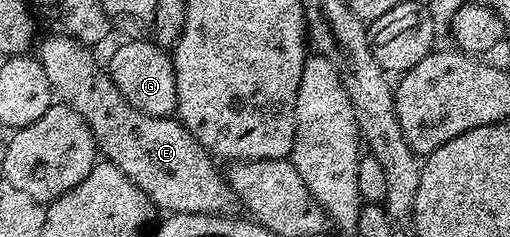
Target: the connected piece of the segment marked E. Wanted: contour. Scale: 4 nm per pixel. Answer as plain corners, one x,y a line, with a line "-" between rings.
57,34
58,36
46,36
37,41
36,59
44,66
44,74
48,74
50,89
61,103
68,105
84,122
88,122
88,130
92,130
94,145
99,153
109,163
115,164
140,191
149,198
155,209
163,208
163,213
173,214
208,214
209,216
230,216
233,208
239,207
236,194
230,189
225,175
216,165
215,157
211,156
196,138
182,124
181,120
168,116
153,116
136,110
120,94
116,82
112,82
109,71
102,68
94,61
94,56
89,47
73,40
71,36

